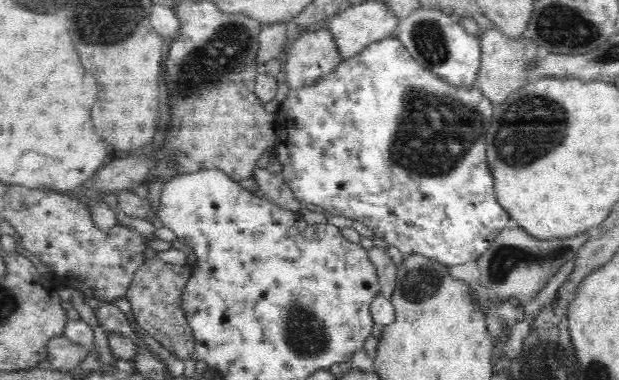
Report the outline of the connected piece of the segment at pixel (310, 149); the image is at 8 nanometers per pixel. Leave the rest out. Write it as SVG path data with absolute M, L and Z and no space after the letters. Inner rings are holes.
M387 36L369 44L365 51L359 52L356 56L345 59L333 73L323 76L315 84L290 90L274 114L277 144L274 146L273 154L284 166L280 175L303 206L320 205L327 216L344 216L357 220L371 228L375 237L396 246L404 256L423 255L427 259L435 259L448 266L465 264L470 260L477 260L491 246L491 242L507 226L510 218L508 212L496 200L494 176L487 165L485 138L493 114L494 104L485 98L479 88L459 88L446 83L441 76L417 65L397 37Z

